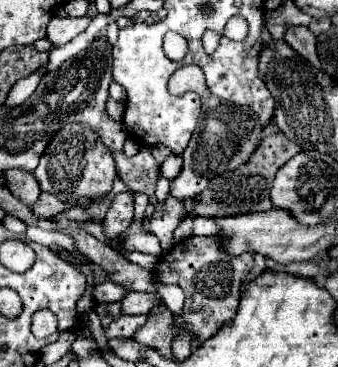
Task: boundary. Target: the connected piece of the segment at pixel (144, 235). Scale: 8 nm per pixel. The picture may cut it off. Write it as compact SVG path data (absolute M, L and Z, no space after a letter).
M133 224L133 226L129 228L129 236L125 238L125 248L149 252L149 254L153 254L153 256L159 256L159 254L161 254L159 240L157 240L149 230L145 230L141 224Z

